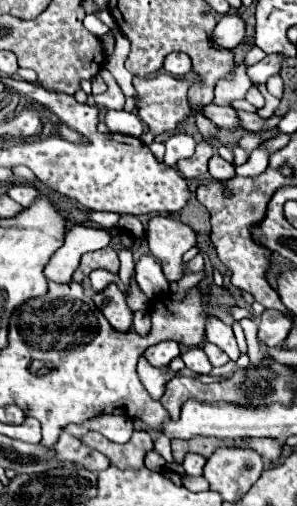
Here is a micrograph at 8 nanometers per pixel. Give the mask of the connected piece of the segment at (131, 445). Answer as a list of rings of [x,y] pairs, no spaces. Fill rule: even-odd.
[[[89,431],[81,439],[89,447],[105,453],[111,459],[111,465],[117,465],[119,469],[141,469],[145,453],[153,449],[153,439],[147,431],[135,431],[131,441],[125,445],[113,443],[95,431]]]

